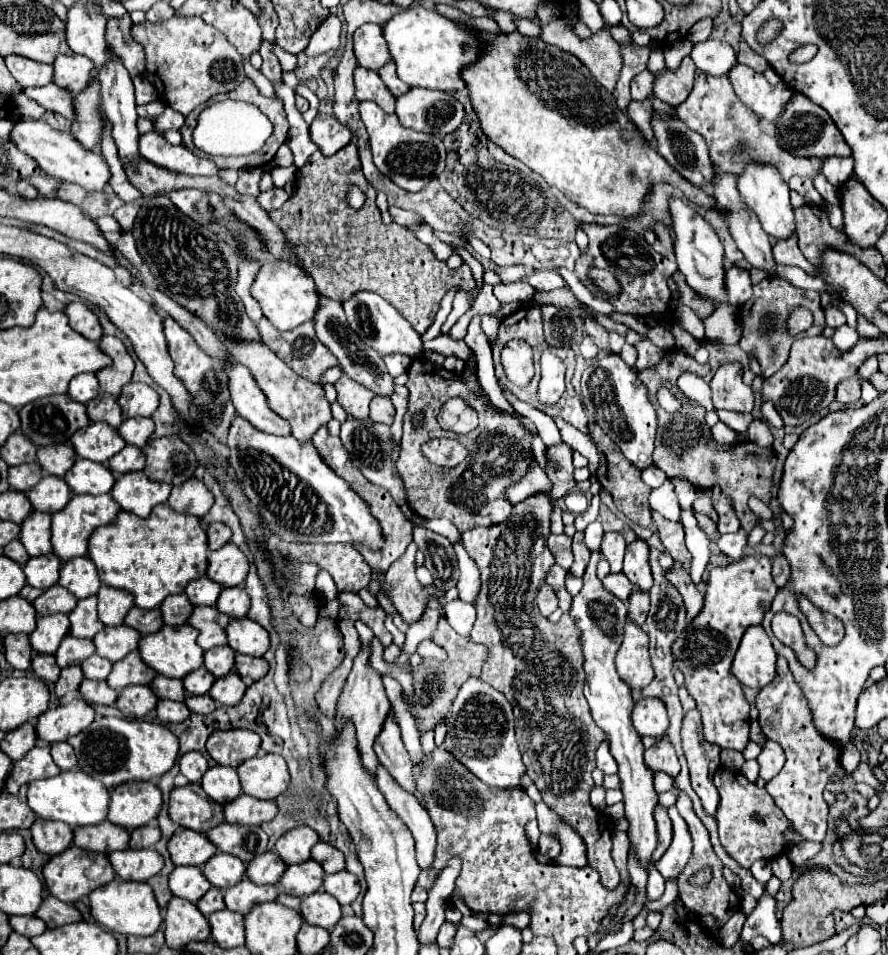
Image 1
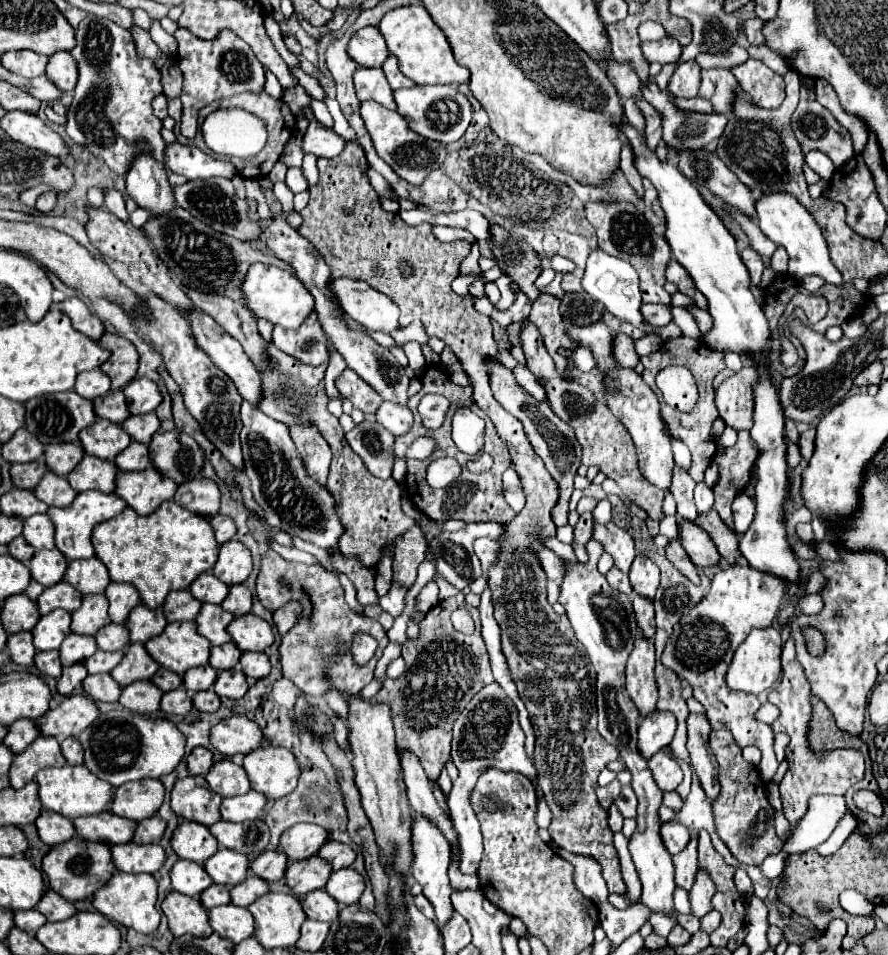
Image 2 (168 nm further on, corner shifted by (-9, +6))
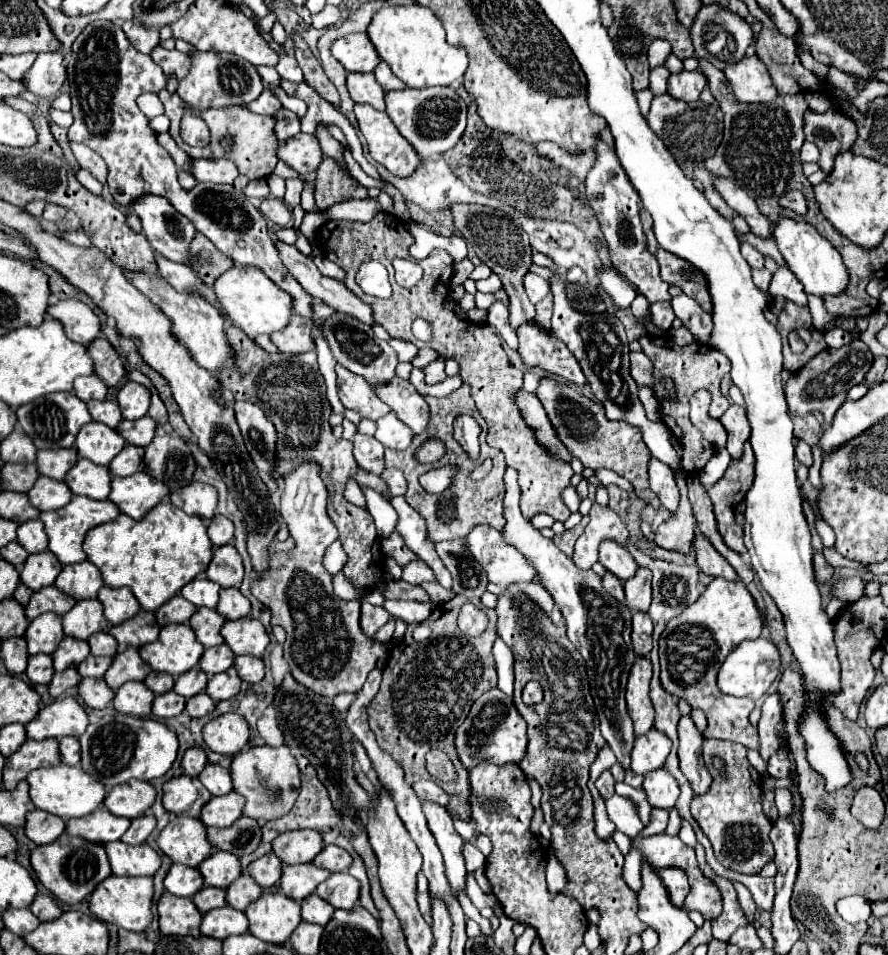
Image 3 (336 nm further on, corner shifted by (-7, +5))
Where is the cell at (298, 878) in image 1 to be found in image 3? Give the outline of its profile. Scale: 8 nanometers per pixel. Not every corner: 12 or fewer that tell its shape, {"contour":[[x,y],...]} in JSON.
{"contour":[[313,863],[283,865],[281,891],[301,901],[331,873]]}

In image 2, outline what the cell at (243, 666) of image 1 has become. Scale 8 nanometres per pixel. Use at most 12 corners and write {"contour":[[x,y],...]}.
{"contour":[[241,654],[247,678],[265,678],[271,670],[267,654]]}

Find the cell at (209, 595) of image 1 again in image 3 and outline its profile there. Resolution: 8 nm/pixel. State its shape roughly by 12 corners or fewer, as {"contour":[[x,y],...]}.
{"contour":[[203,575],[181,595],[197,607],[217,607],[221,587]]}

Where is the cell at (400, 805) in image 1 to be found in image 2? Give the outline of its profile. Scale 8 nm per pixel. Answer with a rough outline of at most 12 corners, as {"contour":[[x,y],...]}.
{"contour":[[421,814],[413,820],[411,876],[433,904],[451,920],[449,844]]}

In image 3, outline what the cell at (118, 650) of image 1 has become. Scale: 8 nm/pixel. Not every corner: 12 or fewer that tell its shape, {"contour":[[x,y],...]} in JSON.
{"contour":[[95,633],[87,641],[91,655],[115,655],[117,643],[109,633]]}

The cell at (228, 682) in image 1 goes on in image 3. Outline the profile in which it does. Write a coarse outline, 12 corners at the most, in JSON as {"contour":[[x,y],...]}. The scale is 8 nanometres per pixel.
{"contour":[[231,667],[209,677],[205,693],[225,701],[241,691],[241,677]]}

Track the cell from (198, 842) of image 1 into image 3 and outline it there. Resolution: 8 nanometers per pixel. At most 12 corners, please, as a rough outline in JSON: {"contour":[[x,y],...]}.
{"contour":[[175,817],[157,837],[173,863],[199,867],[213,851],[207,827]]}

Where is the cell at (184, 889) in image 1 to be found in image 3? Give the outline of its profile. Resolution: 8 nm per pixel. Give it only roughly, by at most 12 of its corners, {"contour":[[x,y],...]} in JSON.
{"contour":[[171,865],[165,889],[193,897],[203,885],[199,869]]}

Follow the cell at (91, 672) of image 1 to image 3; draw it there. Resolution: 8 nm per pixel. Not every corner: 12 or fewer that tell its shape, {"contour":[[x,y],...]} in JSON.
{"contour":[[93,657],[77,665],[81,677],[103,677],[113,657]]}

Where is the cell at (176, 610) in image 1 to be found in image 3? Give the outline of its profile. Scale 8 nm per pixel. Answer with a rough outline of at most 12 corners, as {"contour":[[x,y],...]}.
{"contour":[[183,595],[159,607],[157,623],[187,623],[197,607]]}

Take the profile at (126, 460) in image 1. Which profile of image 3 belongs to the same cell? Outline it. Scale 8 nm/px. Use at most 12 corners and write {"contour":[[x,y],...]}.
{"contour":[[125,445],[111,461],[113,475],[143,469],[143,447]]}

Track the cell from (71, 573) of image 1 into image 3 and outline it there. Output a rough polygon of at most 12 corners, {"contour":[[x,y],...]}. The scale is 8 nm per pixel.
{"contour":[[91,561],[65,565],[55,585],[73,599],[95,599],[103,587]]}

